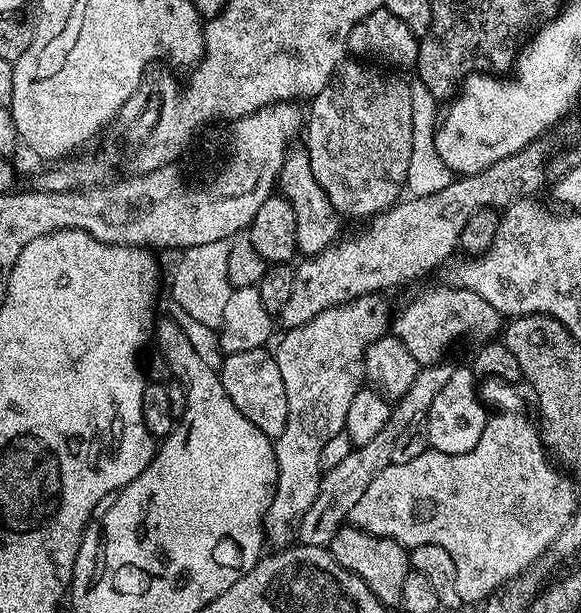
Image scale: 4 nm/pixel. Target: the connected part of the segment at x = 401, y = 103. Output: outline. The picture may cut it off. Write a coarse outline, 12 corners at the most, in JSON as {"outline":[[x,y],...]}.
{"outline":[[343,62],[309,101],[304,151],[339,217],[397,204],[407,81]]}

